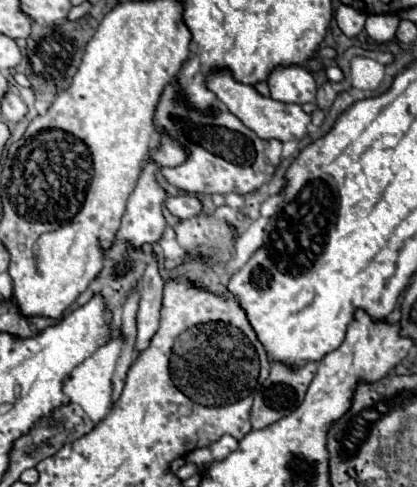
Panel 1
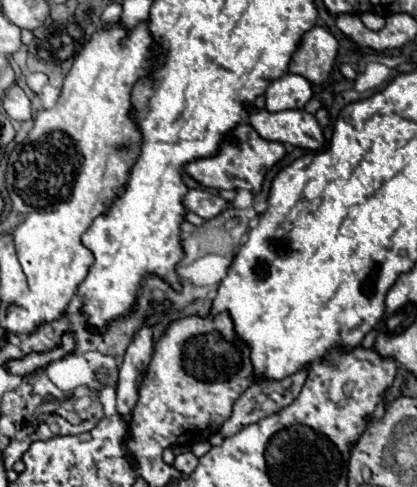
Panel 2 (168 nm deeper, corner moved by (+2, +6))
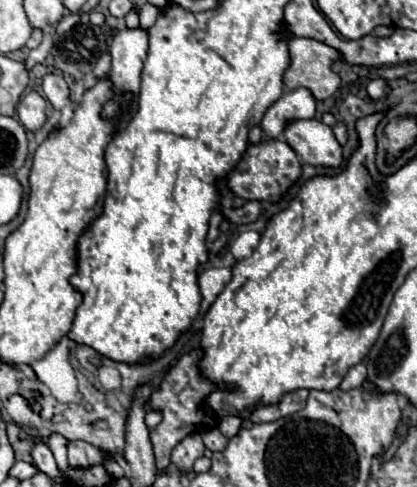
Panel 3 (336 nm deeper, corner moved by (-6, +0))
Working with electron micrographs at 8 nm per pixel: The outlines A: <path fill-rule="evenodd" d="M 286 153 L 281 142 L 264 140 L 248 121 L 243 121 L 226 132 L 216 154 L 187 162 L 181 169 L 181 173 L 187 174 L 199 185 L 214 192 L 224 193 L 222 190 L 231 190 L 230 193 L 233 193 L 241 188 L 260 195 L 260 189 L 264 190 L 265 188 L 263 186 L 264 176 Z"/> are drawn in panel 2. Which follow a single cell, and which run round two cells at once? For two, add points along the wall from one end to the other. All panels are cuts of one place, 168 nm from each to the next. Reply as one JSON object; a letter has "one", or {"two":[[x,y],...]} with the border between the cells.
{"A":"one"}

